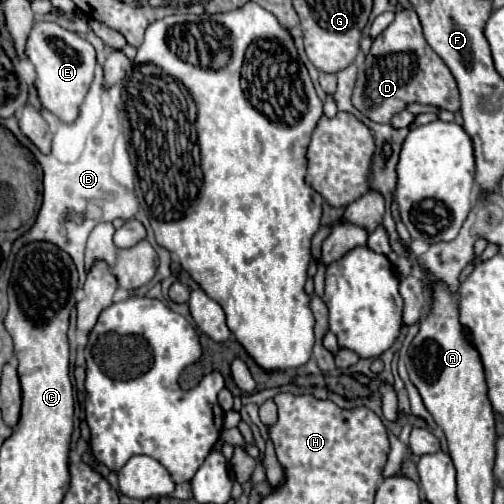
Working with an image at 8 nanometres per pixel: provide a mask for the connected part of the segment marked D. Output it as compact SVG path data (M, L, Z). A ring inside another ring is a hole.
M398 10L394 22L372 42L370 54L360 64L352 102L370 120L382 124L390 122L394 114L412 102L450 112L460 110L456 80L444 60L424 40L420 20L414 10Z

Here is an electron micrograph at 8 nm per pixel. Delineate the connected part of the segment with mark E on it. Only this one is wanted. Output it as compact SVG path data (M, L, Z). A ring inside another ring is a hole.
M38 20L30 32L26 54L30 62L36 66L36 72L38 72L36 90L44 108L48 108L60 120L72 122L78 116L78 108L94 80L96 52L92 44L88 44L88 40L80 38L76 32L64 30L54 22Z

